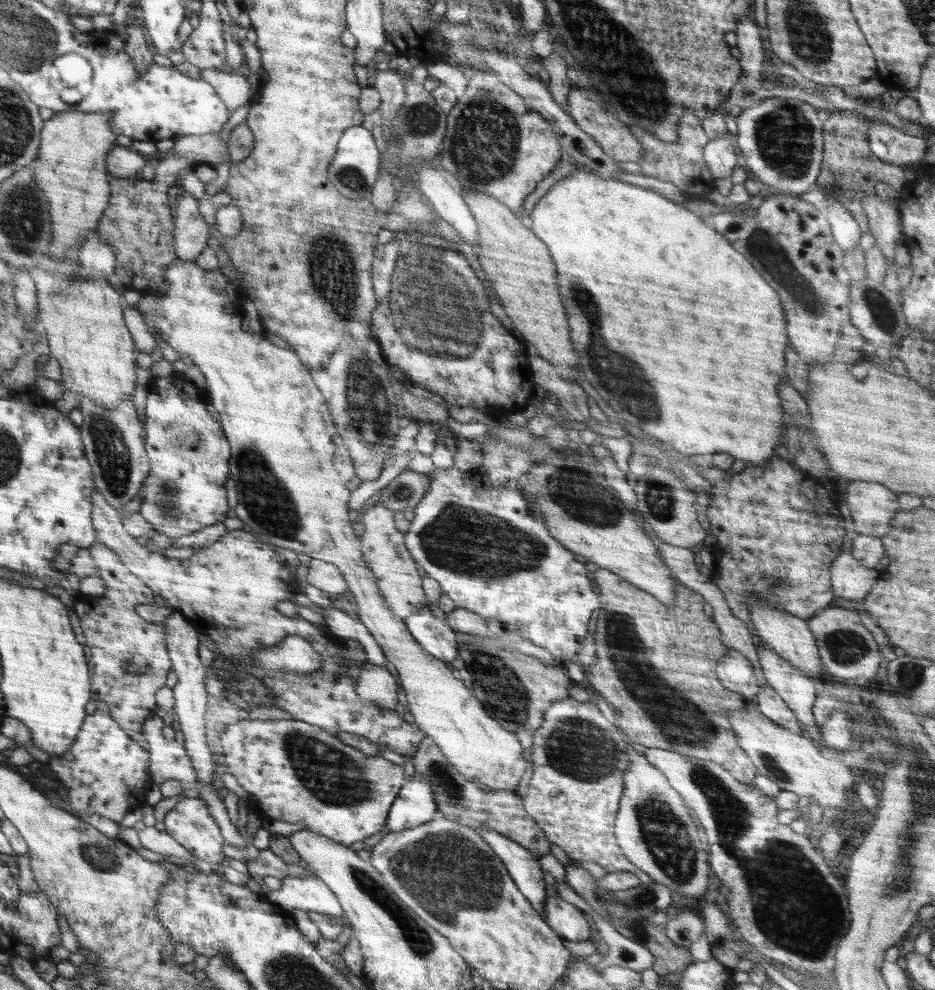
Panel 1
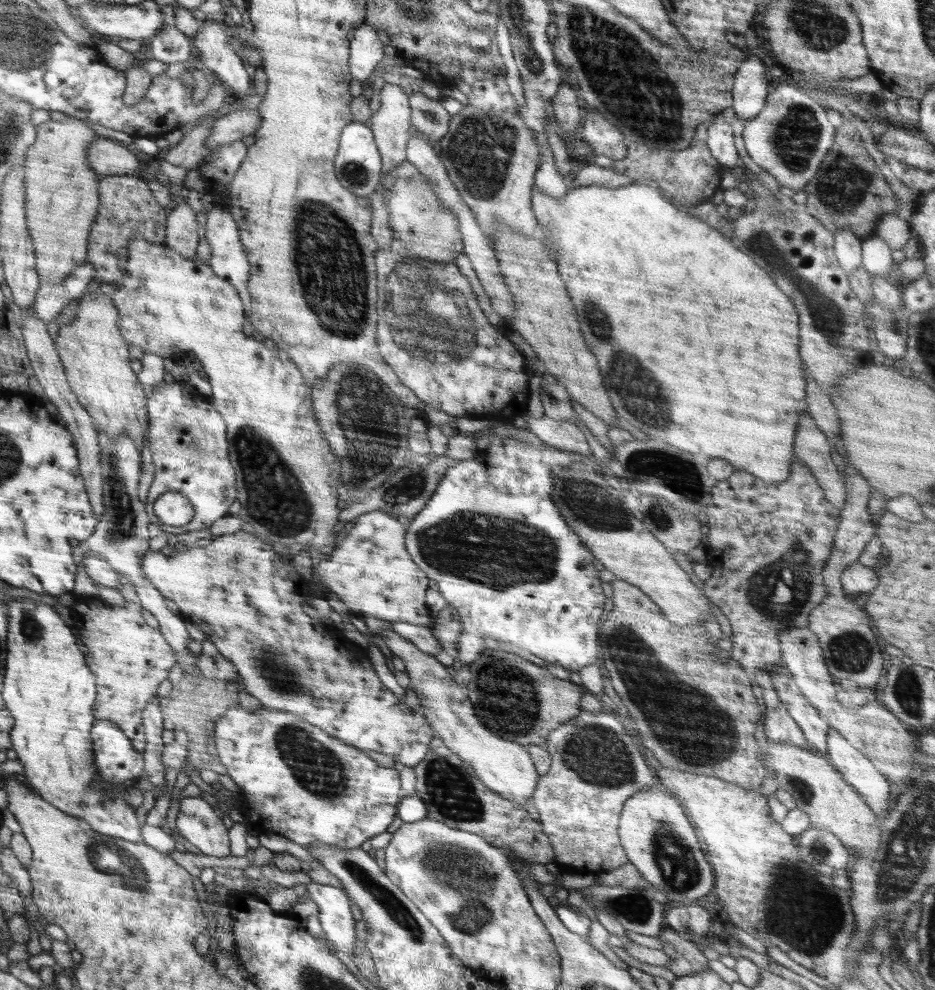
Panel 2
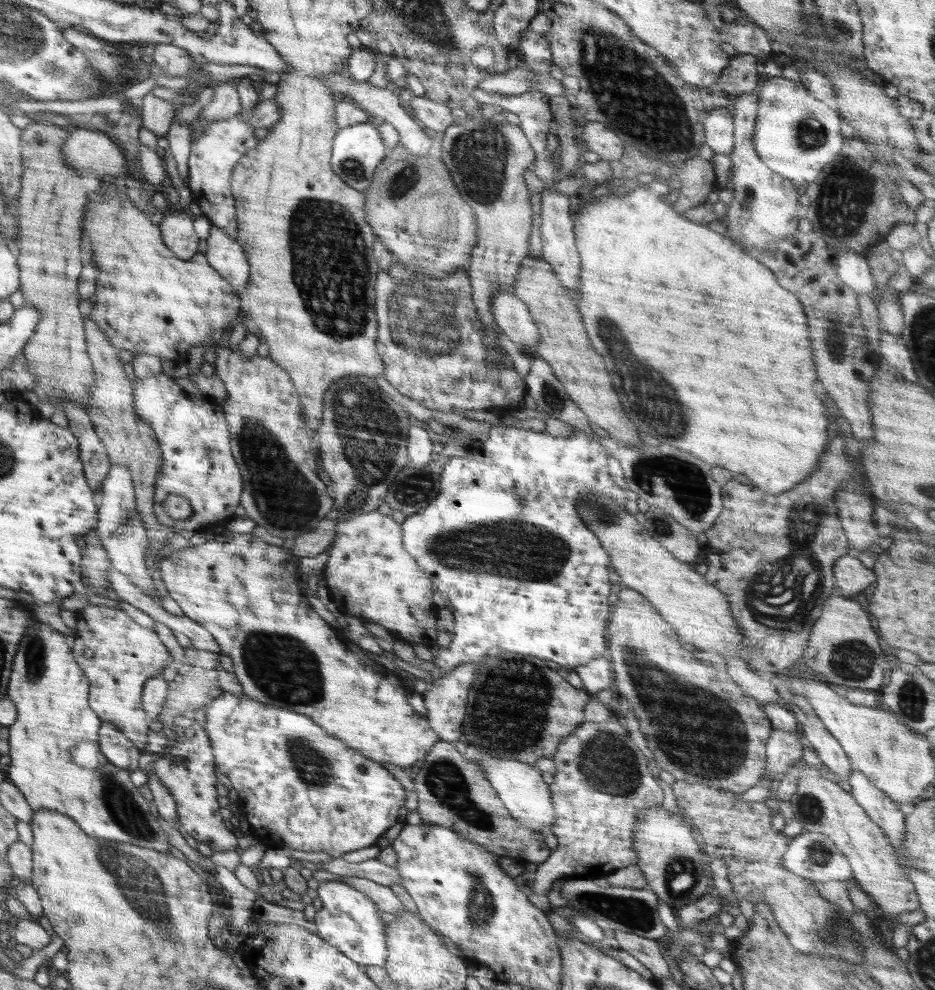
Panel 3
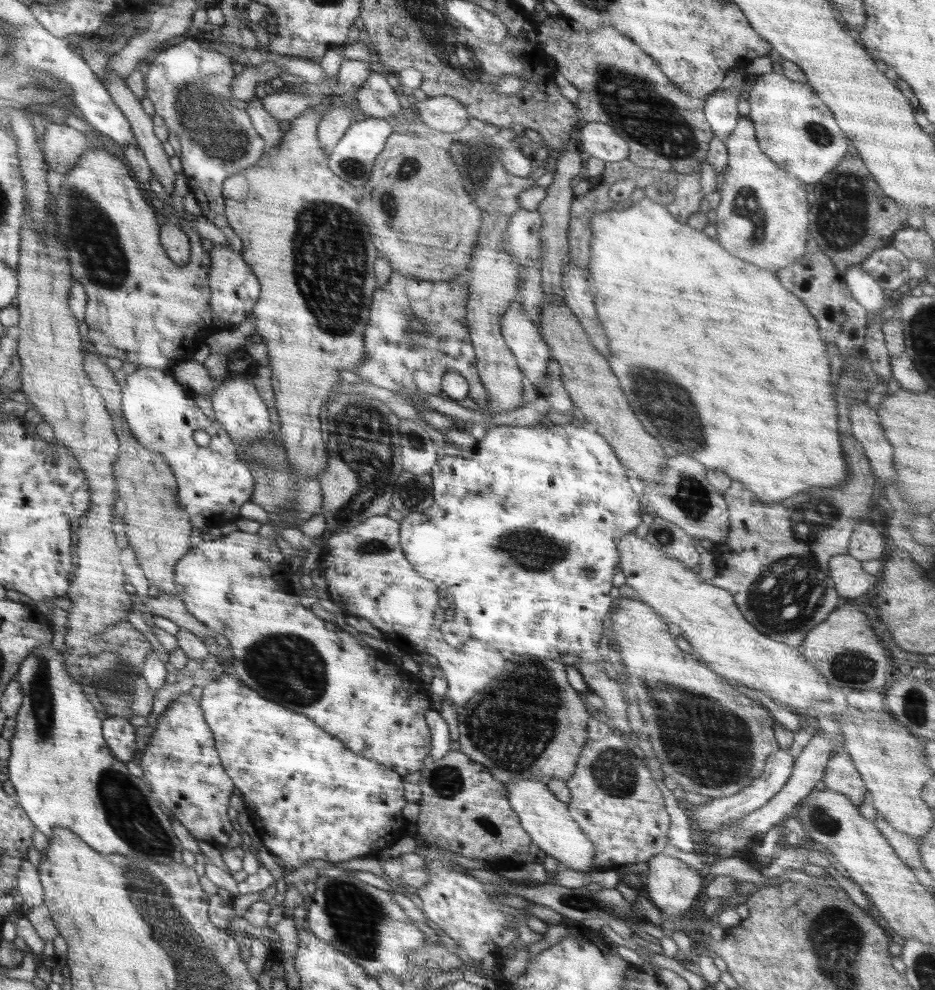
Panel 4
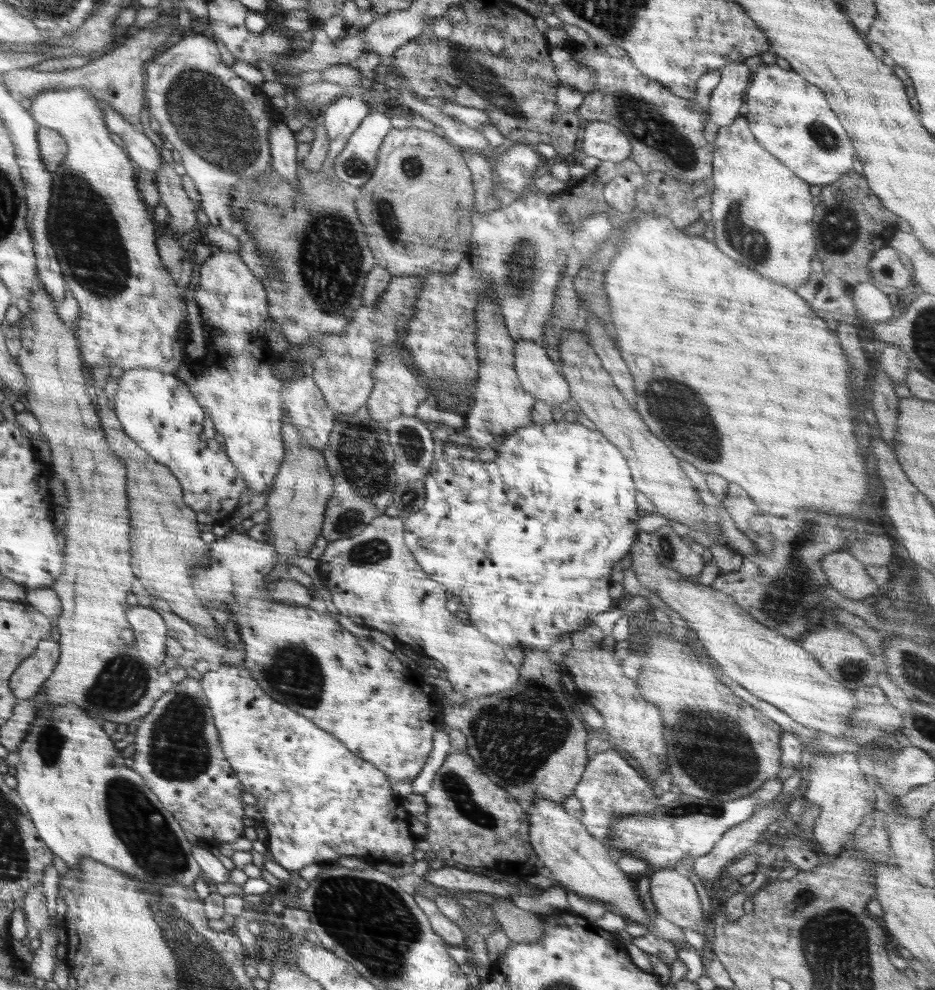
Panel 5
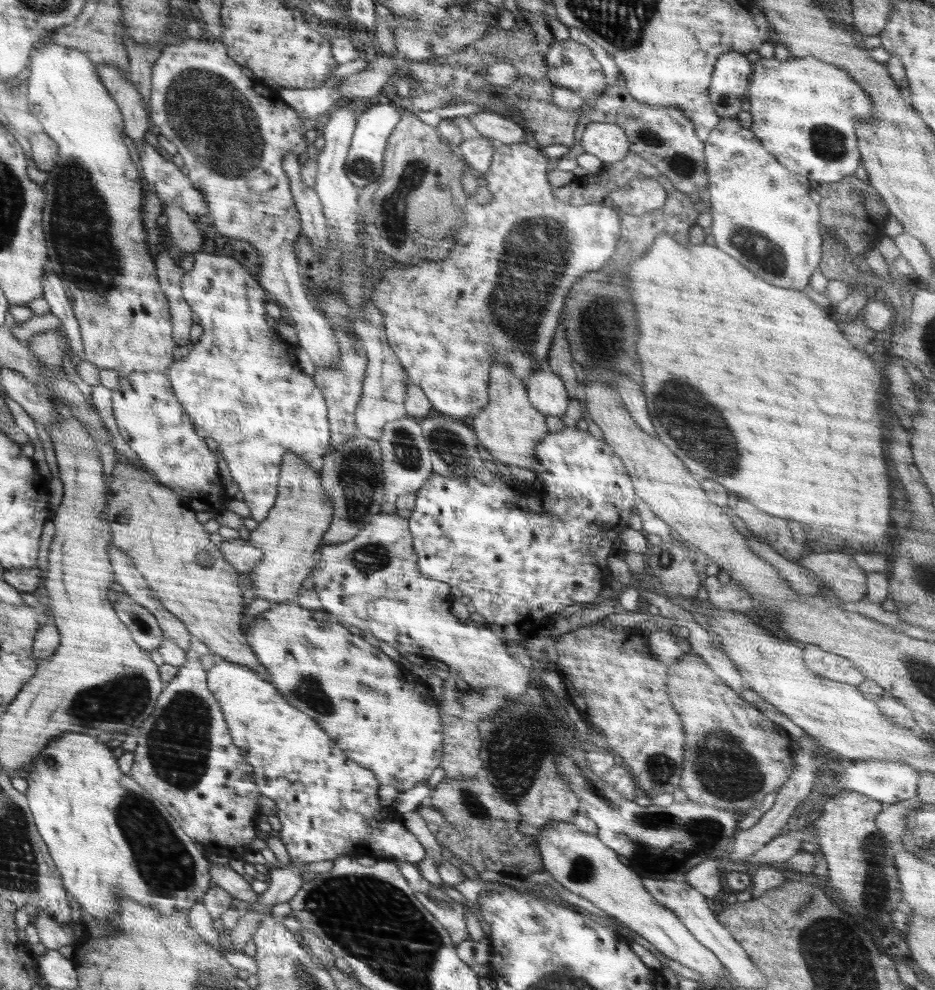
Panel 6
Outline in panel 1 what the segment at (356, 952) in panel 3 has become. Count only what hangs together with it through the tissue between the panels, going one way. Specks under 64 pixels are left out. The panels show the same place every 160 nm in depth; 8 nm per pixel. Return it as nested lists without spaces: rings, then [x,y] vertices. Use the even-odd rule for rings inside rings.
[[[316,875],[285,876],[281,881],[281,888],[270,891],[268,898],[286,912],[304,910],[317,912],[331,919],[344,917],[337,896]]]

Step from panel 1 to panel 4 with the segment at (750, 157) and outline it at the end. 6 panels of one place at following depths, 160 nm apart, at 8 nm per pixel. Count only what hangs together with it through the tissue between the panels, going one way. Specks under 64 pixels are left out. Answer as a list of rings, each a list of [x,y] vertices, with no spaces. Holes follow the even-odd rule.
[[[770,73],[753,77],[750,85],[748,117],[754,124],[759,147],[766,156],[770,157],[770,160],[807,184],[817,183],[834,166],[840,164],[844,154],[848,153],[848,139],[836,124],[832,111],[828,110],[828,106],[822,102],[809,84],[792,81],[784,74]]]

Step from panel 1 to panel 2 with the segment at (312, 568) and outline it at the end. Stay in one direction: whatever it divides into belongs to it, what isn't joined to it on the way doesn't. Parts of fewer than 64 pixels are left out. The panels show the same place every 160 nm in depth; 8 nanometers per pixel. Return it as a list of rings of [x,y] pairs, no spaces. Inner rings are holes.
[[[381,511],[368,512],[358,517],[346,539],[337,545],[329,559],[315,561],[313,566],[313,579],[319,580],[327,586],[335,598],[342,600],[351,613],[383,619],[394,624],[398,621],[408,624],[433,626],[434,620],[430,617],[425,594],[432,580],[411,559],[405,546],[406,526],[402,525],[396,517],[384,514]]]

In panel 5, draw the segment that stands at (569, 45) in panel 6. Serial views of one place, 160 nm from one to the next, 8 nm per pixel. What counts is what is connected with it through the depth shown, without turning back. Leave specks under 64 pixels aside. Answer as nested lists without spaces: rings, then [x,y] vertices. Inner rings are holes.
[[[553,47],[550,49],[549,56],[560,84],[573,86],[584,94],[593,90],[595,78],[592,71],[582,67],[580,61],[574,59],[569,48]]]

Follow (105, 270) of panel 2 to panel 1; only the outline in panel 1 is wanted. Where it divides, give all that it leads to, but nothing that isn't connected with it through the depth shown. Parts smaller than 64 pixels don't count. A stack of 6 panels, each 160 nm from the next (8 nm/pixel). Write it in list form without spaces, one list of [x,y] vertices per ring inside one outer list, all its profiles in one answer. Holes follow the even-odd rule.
[[[166,155],[155,165],[155,177],[151,181],[134,180],[131,178],[115,178],[110,182],[110,198],[106,210],[102,213],[101,219],[96,228],[101,237],[112,247],[115,254],[114,273],[120,279],[124,289],[143,292],[150,286],[160,286],[164,282],[164,271],[178,259],[175,251],[175,222],[168,206],[167,188],[174,185],[176,177],[180,173],[193,170],[194,165],[183,156]]]

